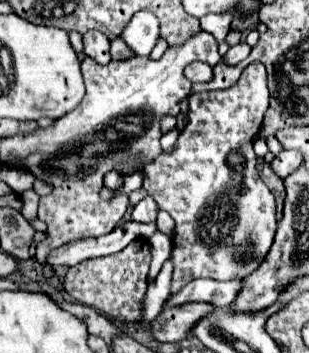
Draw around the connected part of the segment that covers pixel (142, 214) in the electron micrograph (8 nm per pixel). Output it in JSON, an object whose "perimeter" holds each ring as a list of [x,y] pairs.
{"perimeter":[[[152,196],[142,198],[132,210],[132,220],[136,222],[156,222],[156,216],[158,216],[158,204]]]}

